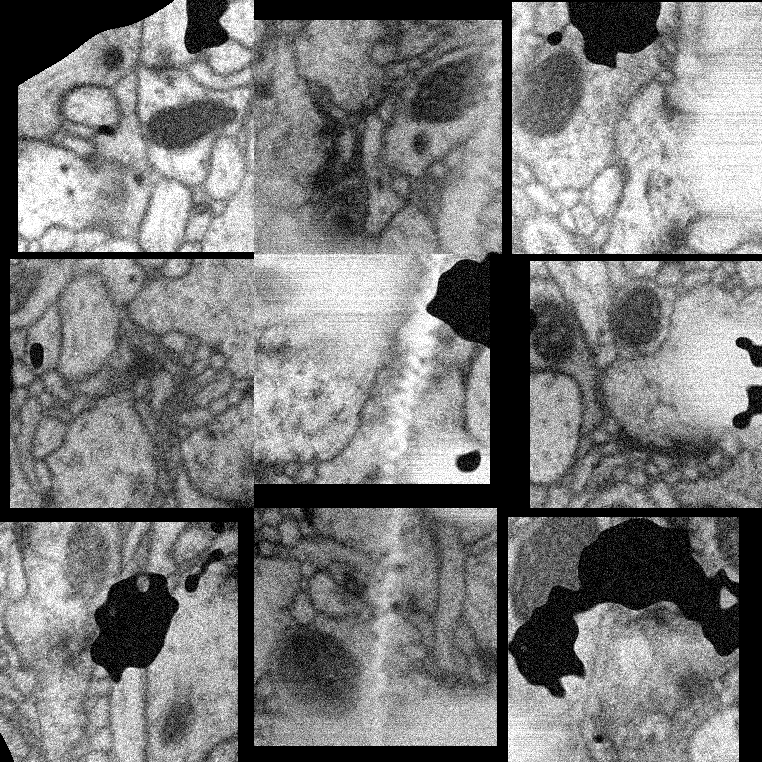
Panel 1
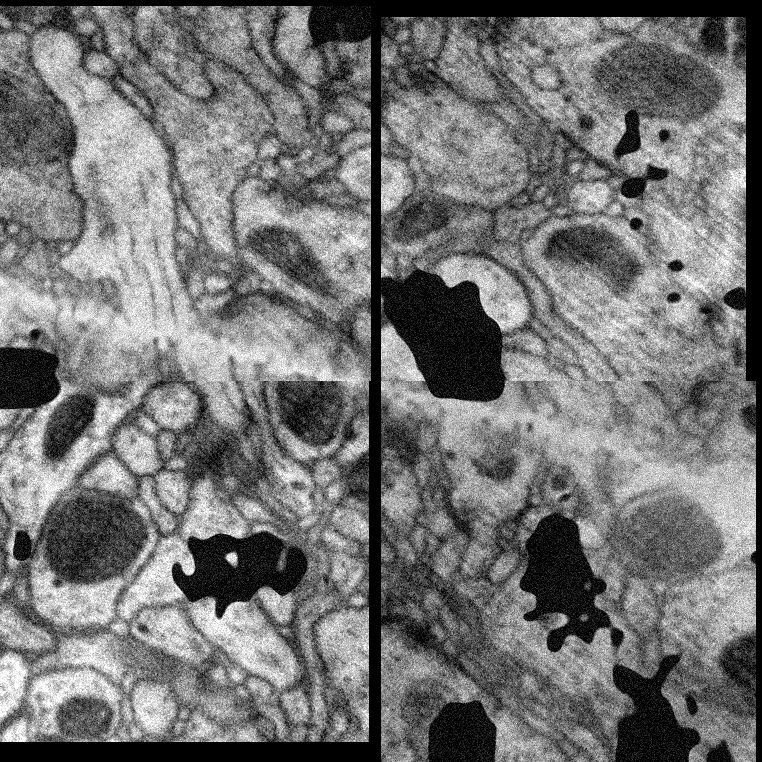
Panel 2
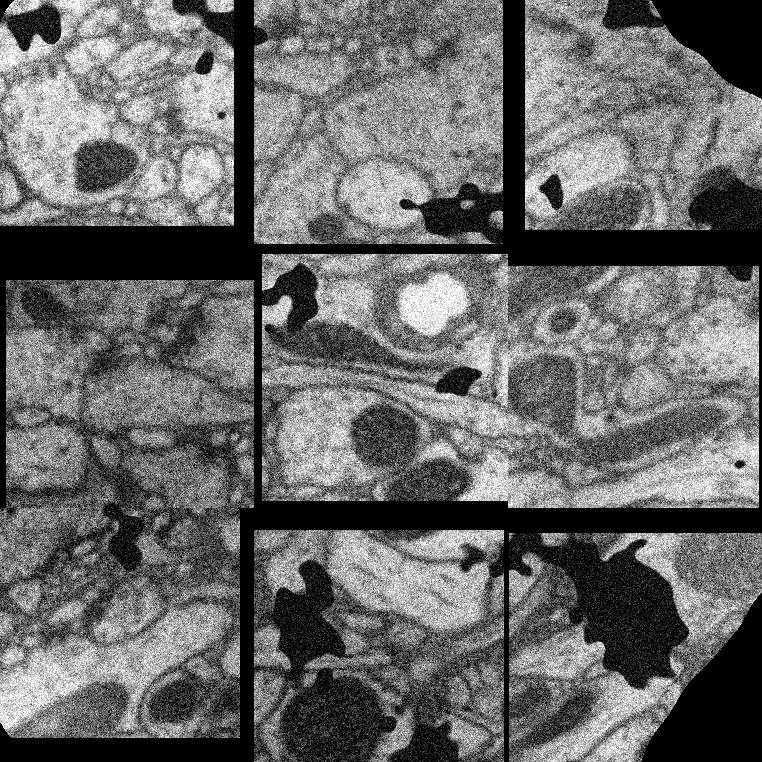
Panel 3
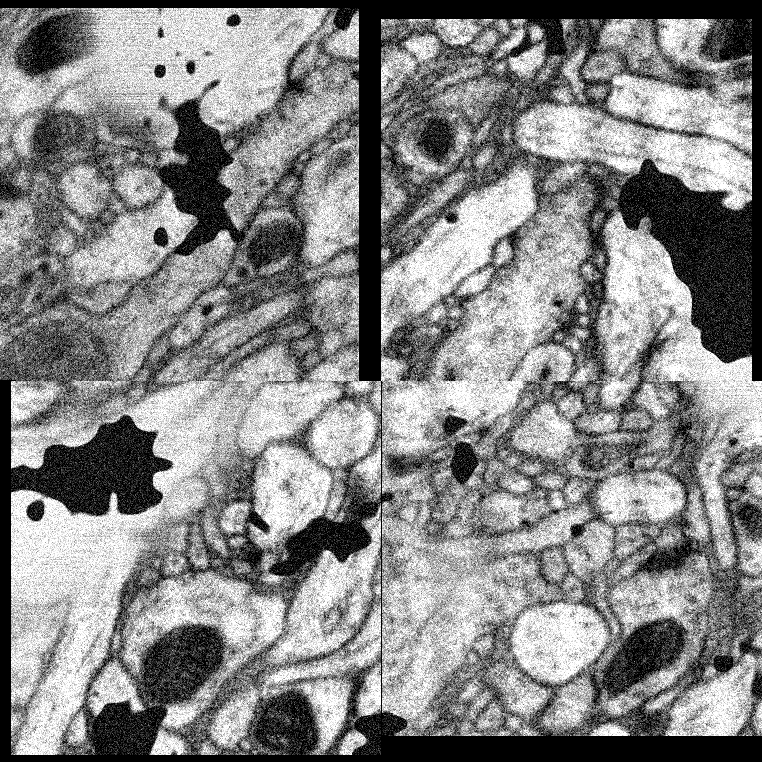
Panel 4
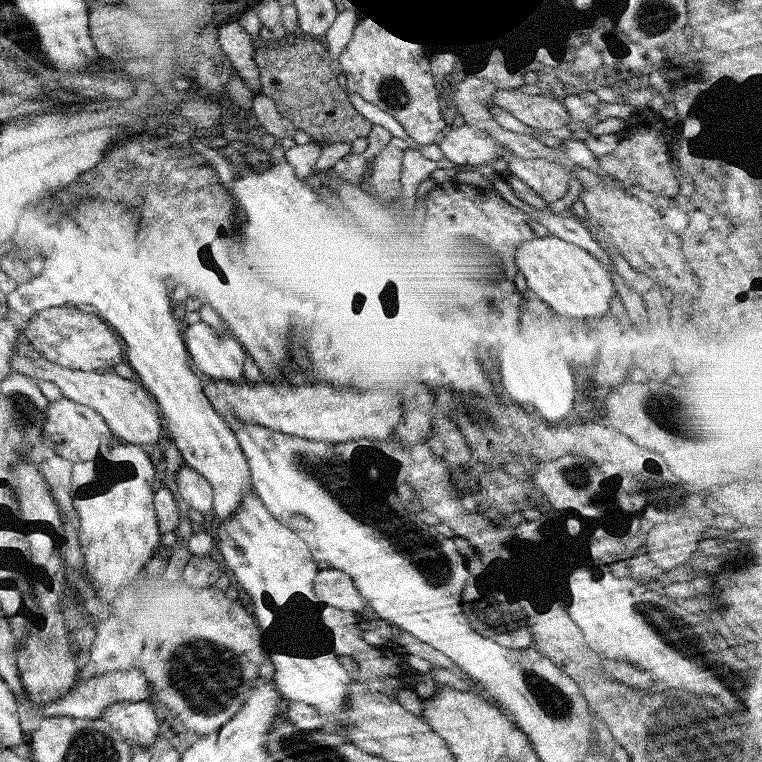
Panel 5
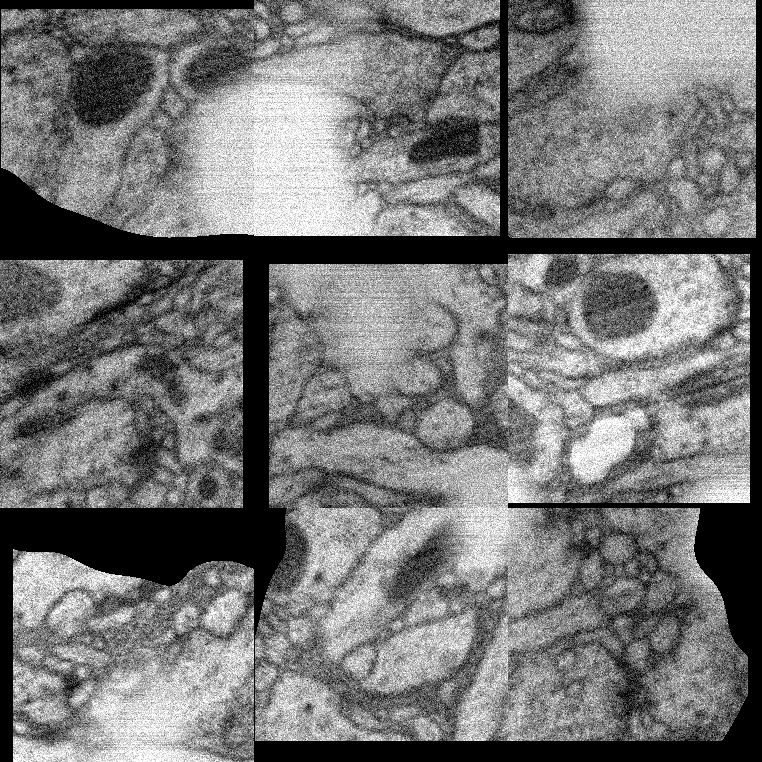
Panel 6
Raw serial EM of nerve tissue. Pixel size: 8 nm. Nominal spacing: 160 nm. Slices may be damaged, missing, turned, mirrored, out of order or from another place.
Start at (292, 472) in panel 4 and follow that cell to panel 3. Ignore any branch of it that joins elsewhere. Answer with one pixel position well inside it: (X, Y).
(343, 725)

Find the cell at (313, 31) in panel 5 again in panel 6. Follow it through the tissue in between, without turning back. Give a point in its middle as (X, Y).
(486, 205)

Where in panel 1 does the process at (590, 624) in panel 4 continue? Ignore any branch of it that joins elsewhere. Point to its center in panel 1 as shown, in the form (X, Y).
(543, 414)

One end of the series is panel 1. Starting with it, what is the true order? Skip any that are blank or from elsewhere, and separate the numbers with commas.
1, 2, 6, 3, 5, 4

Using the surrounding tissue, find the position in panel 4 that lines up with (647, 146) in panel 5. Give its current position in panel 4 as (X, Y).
(483, 496)

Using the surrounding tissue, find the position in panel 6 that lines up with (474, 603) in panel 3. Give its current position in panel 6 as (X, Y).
(495, 708)

